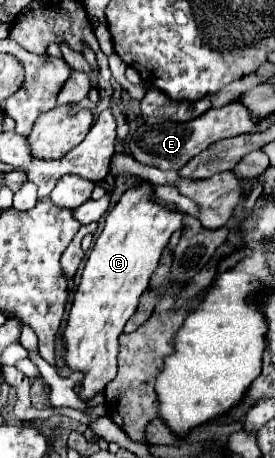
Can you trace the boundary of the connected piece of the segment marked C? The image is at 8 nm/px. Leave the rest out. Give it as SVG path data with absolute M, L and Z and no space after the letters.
M146 180L128 188L106 216L104 230L86 260L64 330L64 358L68 366L86 372L86 378L82 380L82 400L102 392L116 376L118 336L122 334L124 324L134 316L140 296L150 286L150 276L156 272L170 236L176 230L182 230L186 214L160 206L154 198L154 186Z

